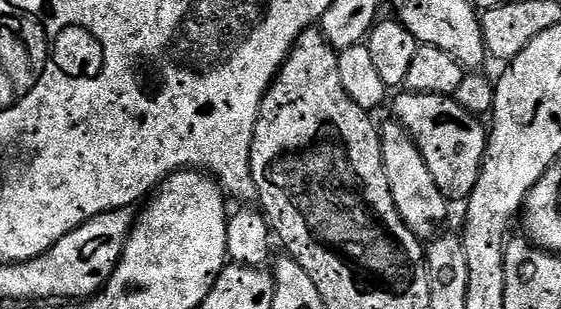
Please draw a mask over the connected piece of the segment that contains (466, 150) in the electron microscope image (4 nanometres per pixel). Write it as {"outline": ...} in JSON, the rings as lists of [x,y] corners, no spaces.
{"outline":[[[401,91],[393,101],[392,116],[401,122],[413,137],[413,142],[419,147],[439,191],[445,193],[450,202],[464,202],[471,195],[475,183],[481,174],[481,163],[485,159],[485,146],[487,144],[487,129],[481,126],[482,118],[476,113],[467,112],[453,97],[440,97],[430,93],[410,93]]]}

